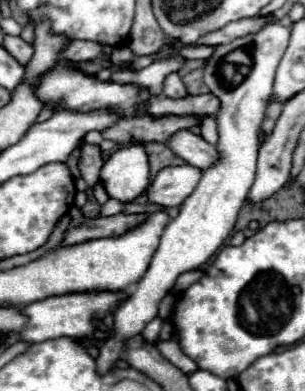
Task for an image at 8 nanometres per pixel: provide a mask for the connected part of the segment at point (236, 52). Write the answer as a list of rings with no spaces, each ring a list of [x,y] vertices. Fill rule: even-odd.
[[[271,23],[255,35],[235,39],[227,45],[219,45],[213,57],[207,59],[203,79],[211,93],[221,99],[221,111],[217,113],[217,149],[221,157],[213,167],[203,171],[199,185],[185,199],[179,209],[179,215],[167,223],[161,235],[161,243],[153,255],[153,263],[145,273],[145,279],[141,279],[141,283],[131,289],[131,295],[115,311],[111,331],[117,331],[117,339],[107,339],[99,347],[97,371],[105,373],[115,367],[115,363],[123,357],[121,339],[129,339],[129,335],[139,335],[145,329],[145,323],[149,323],[149,319],[159,313],[159,303],[173,289],[177,277],[181,273],[203,267],[219,251],[219,247],[235,227],[237,215],[247,201],[249,187],[253,185],[259,151],[257,129],[261,127],[261,121],[265,117],[269,95],[273,93],[275,69],[287,49],[289,33],[289,27],[283,27],[281,23]]]

